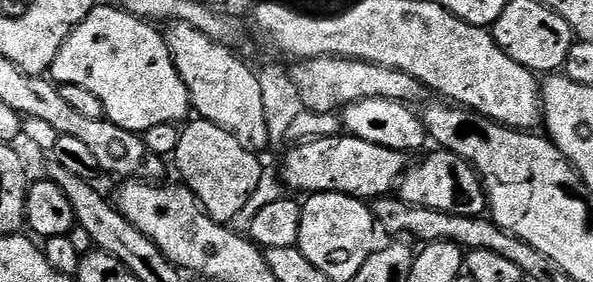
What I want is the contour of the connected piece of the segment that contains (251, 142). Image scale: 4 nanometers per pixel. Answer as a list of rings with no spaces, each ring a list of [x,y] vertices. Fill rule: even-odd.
[[[169,22],[167,27],[166,38],[168,48],[172,54],[174,65],[186,85],[188,95],[192,99],[192,111],[199,118],[207,119],[209,123],[226,129],[226,133],[238,137],[239,143],[248,150],[262,153],[266,147],[269,148],[271,142],[264,115],[264,102],[262,100],[259,74],[256,71],[253,72],[240,60],[235,55],[237,52],[233,48],[224,47],[221,43],[215,43],[210,37],[206,37],[206,33],[202,33],[185,23]]]

